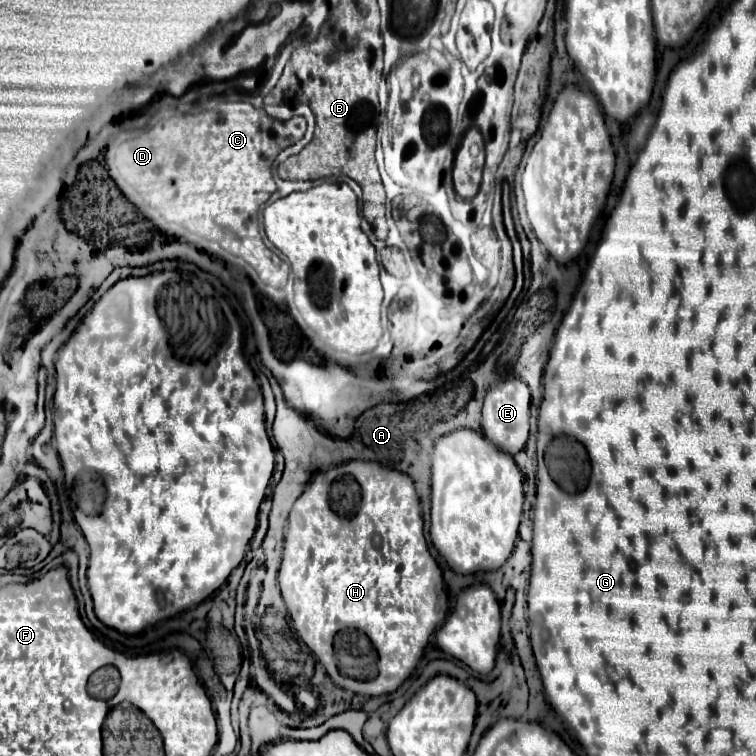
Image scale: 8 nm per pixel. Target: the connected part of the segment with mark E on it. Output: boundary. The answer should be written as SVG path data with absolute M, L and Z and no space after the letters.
M512 377L512 379L500 381L496 387L490 389L482 407L482 431L486 439L490 439L500 451L516 455L526 447L528 435L530 435L528 419L530 419L530 389L526 383Z

